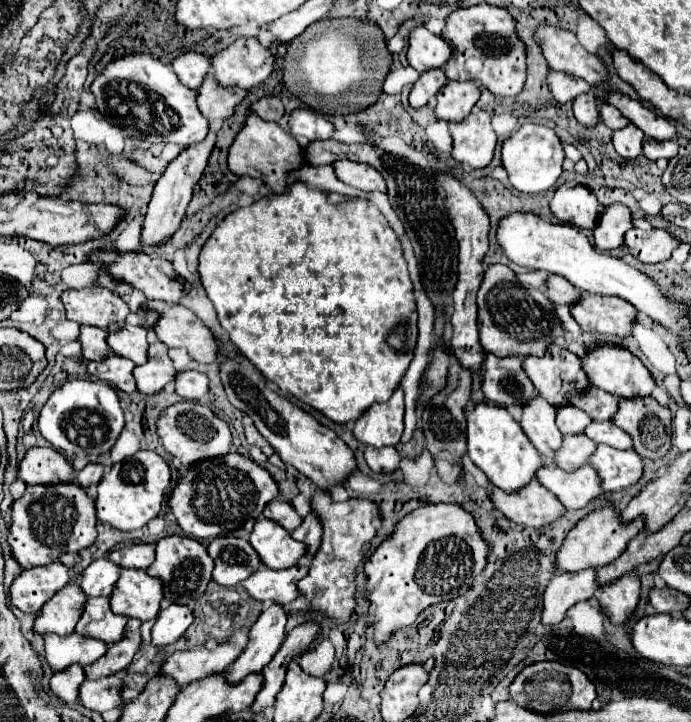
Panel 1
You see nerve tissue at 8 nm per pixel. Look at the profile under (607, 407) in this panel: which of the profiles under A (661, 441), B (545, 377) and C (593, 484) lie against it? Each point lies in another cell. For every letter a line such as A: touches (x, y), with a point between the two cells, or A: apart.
A: touches (616, 409)
B: touches (582, 391)
C: apart

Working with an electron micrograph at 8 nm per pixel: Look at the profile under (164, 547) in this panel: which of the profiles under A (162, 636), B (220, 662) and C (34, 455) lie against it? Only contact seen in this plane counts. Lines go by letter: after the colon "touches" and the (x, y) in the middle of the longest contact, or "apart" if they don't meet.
A: touches (182, 604)
B: apart
C: apart

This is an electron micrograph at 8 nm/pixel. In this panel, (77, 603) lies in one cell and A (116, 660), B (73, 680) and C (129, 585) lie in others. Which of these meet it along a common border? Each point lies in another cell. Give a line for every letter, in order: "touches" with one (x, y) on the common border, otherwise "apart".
A: apart
B: apart
C: apart

